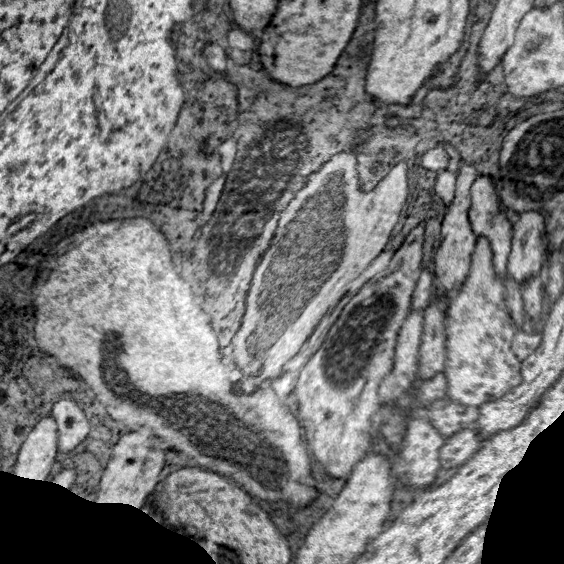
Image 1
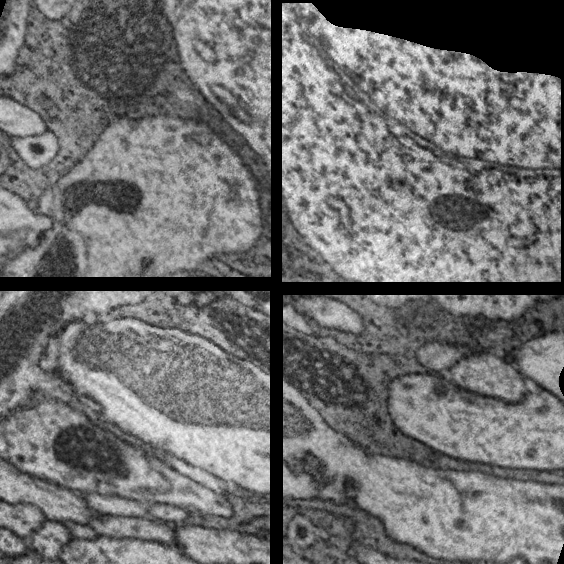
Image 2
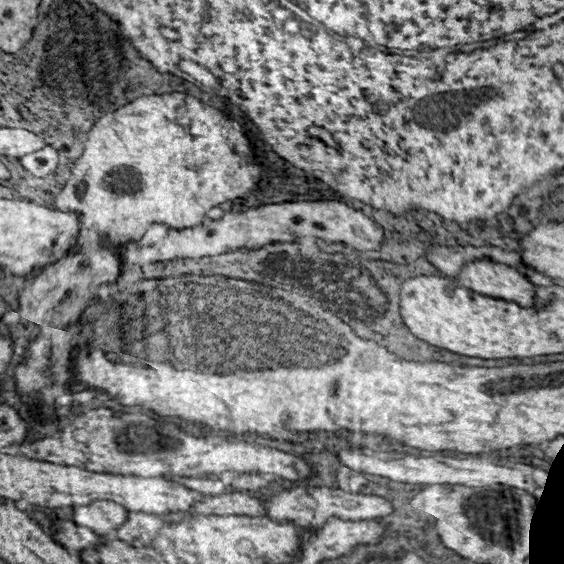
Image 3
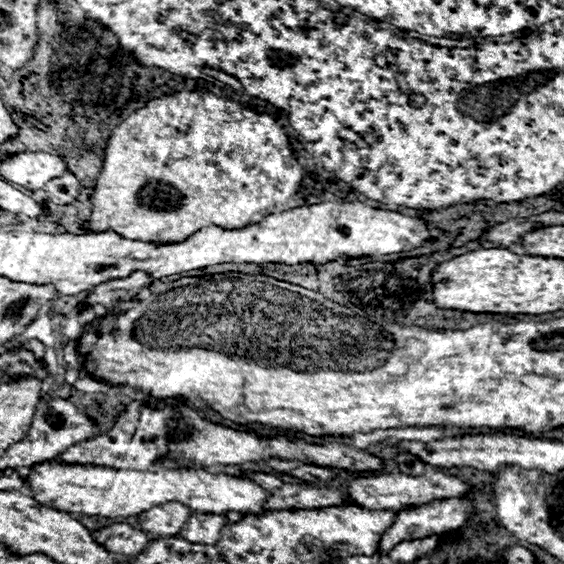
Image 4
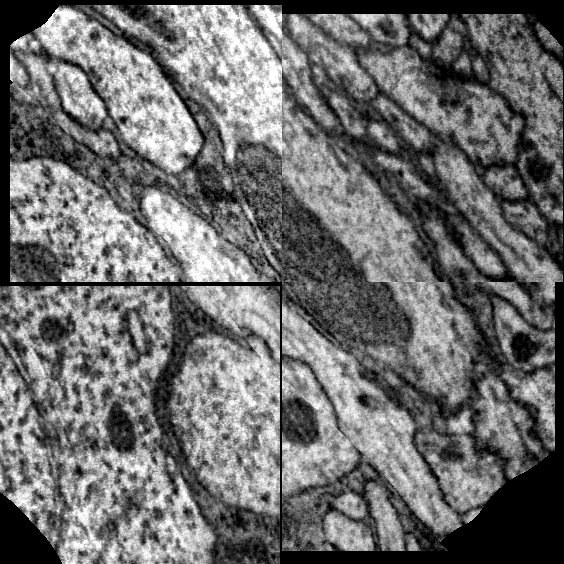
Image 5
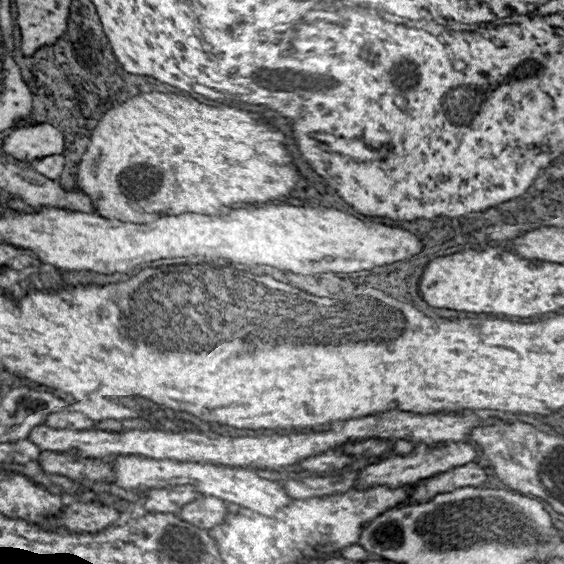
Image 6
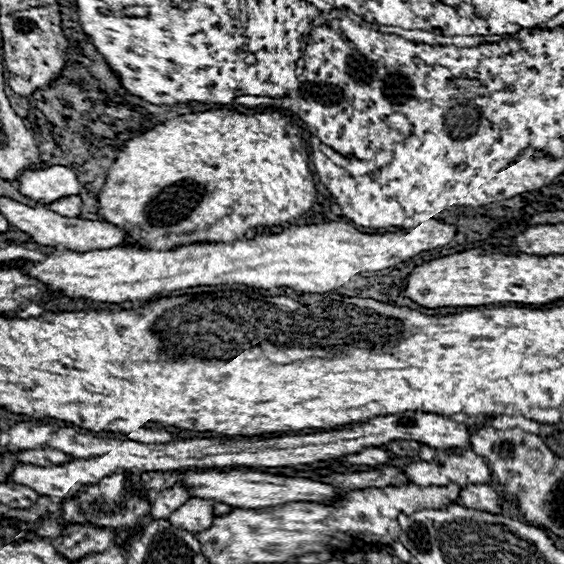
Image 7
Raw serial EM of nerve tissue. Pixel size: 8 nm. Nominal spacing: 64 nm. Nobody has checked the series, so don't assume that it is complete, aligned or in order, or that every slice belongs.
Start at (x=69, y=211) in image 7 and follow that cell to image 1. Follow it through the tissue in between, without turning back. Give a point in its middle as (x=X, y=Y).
(x=74, y=426)

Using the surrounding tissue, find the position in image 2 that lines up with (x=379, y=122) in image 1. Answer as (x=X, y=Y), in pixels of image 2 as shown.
(x=348, y=469)

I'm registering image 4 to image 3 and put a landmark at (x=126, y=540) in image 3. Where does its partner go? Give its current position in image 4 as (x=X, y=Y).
(x=184, y=541)

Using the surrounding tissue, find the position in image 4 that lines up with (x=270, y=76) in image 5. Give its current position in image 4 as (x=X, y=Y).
(x=440, y=408)

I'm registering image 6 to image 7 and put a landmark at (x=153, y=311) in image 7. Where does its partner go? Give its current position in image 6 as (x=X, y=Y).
(x=138, y=283)

